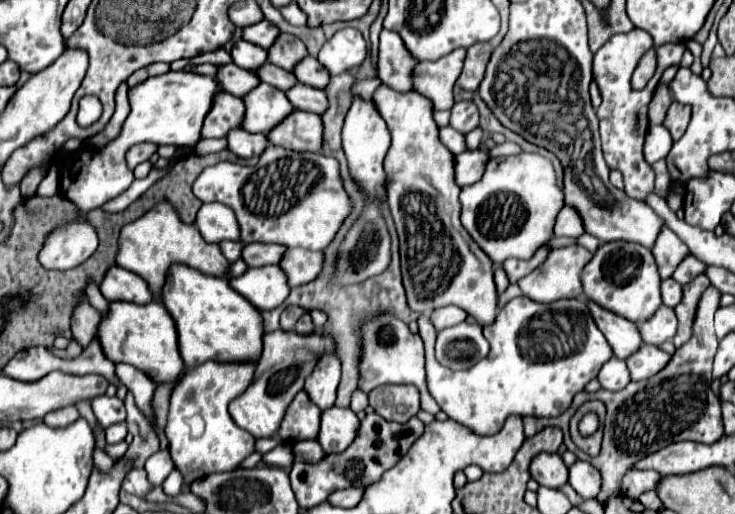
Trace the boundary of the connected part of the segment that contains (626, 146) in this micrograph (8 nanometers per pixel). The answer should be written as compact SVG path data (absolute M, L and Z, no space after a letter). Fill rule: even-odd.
M630 30L628 34L616 34L614 38L610 38L596 54L594 54L594 62L592 62L592 74L594 80L600 88L602 101L600 106L596 108L598 120L600 120L600 138L602 138L602 150L604 150L604 160L610 168L622 172L624 176L624 190L626 194L630 194L630 198L636 200L646 200L648 194L654 192L654 170L652 166L644 160L642 154L642 146L644 146L644 138L648 132L648 104L654 96L654 90L660 82L662 72L672 66L672 64L680 64L682 52L686 50L686 46L682 42L678 44L664 44L660 46L658 52L658 68L656 74L652 76L652 80L646 84L644 90L634 92L630 86L630 78L632 72L638 64L638 60L642 58L642 54L652 48L652 38L650 34L646 34L644 30Z

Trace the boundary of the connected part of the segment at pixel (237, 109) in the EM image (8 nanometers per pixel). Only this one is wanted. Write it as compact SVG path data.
M218 92L212 100L212 108L202 124L202 138L224 138L228 130L240 128L244 106L240 98L228 92Z

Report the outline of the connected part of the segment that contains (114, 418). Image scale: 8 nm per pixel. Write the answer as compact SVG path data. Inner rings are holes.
M98 396L92 400L94 416L102 426L112 426L114 422L126 420L124 402L118 396Z

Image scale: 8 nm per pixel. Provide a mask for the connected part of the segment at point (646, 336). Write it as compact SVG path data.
M660 306L648 320L636 324L642 334L644 344L660 346L662 342L674 338L674 330L678 328L678 320L674 318L674 310L668 306Z

